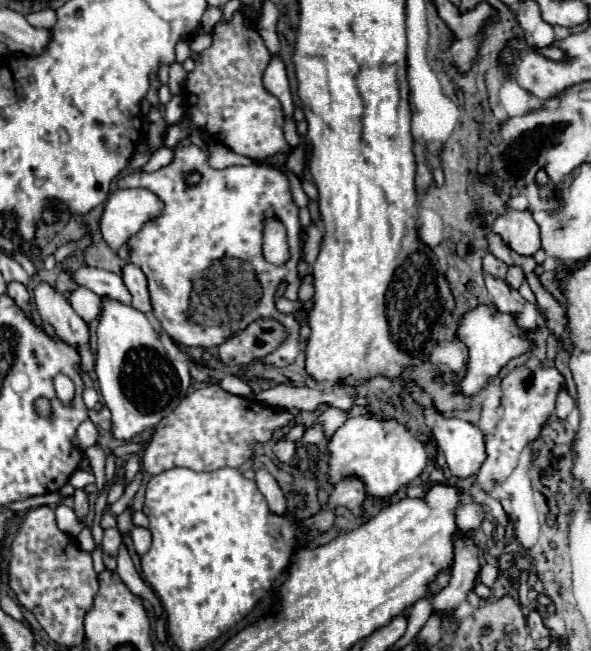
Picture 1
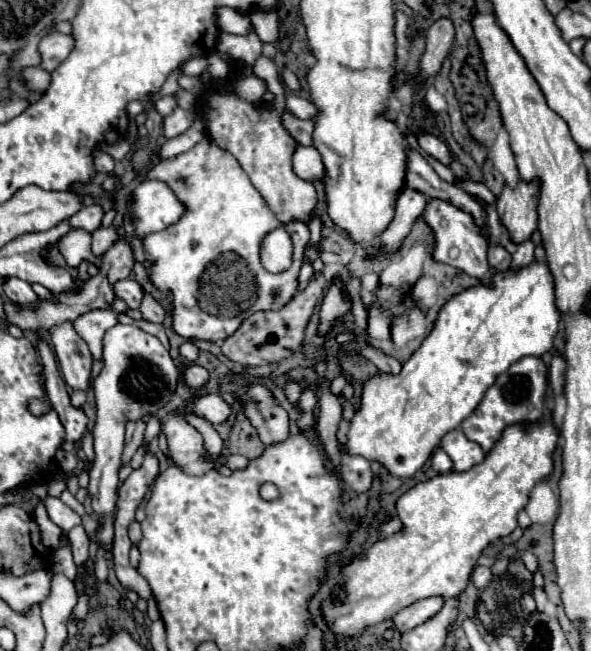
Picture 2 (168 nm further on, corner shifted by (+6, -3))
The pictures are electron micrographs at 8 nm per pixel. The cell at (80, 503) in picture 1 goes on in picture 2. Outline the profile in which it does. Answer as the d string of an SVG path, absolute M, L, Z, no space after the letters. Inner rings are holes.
M77 525L69 531L69 541L71 541L71 549L73 549L73 559L77 567L83 567L89 559L89 539L87 533L83 529L83 525Z

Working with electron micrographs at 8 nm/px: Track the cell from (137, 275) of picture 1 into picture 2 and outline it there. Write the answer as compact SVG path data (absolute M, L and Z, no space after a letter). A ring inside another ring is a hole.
M143 293L143 303L139 305L139 311L143 315L143 319L147 321L153 321L153 323L161 323L163 317L165 317L165 309L153 299L151 293Z

